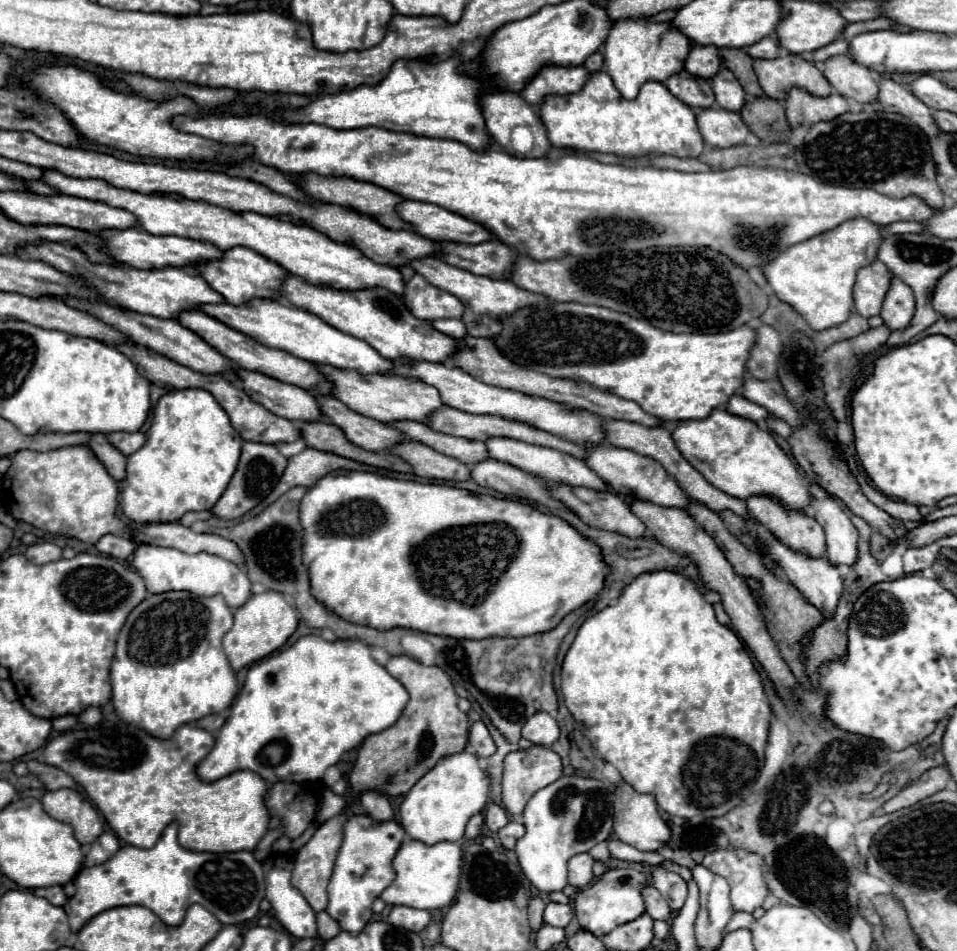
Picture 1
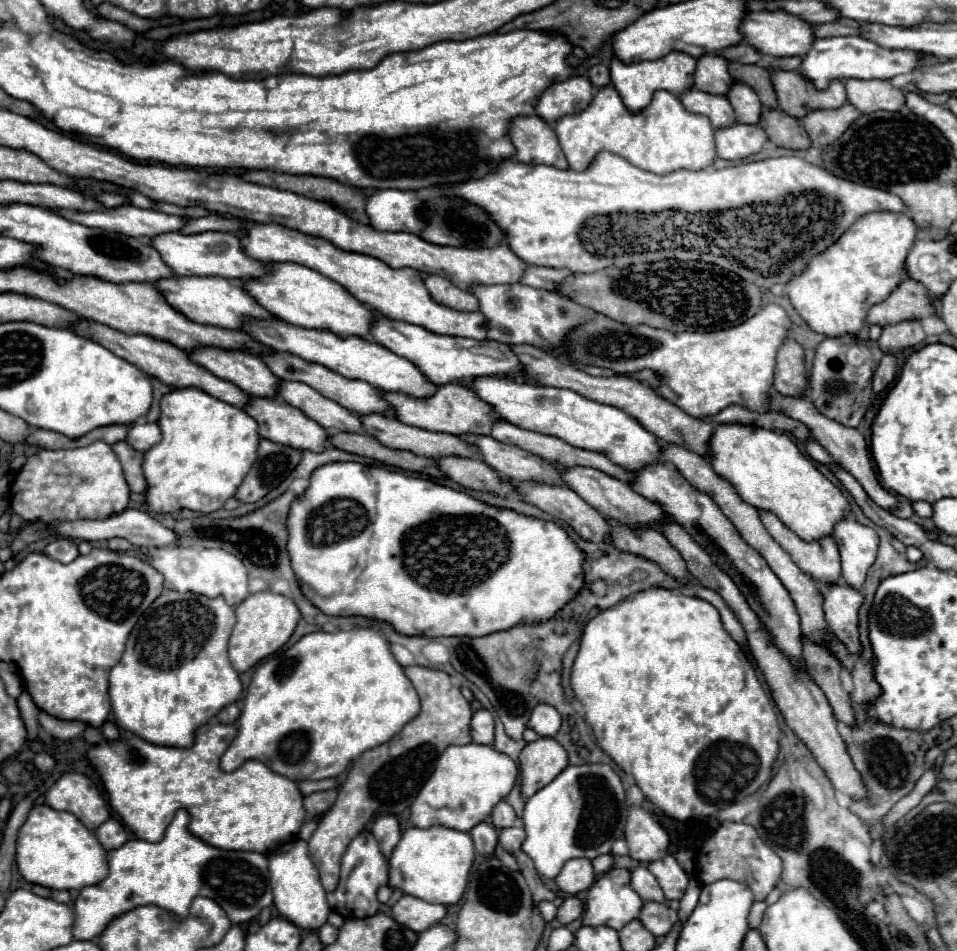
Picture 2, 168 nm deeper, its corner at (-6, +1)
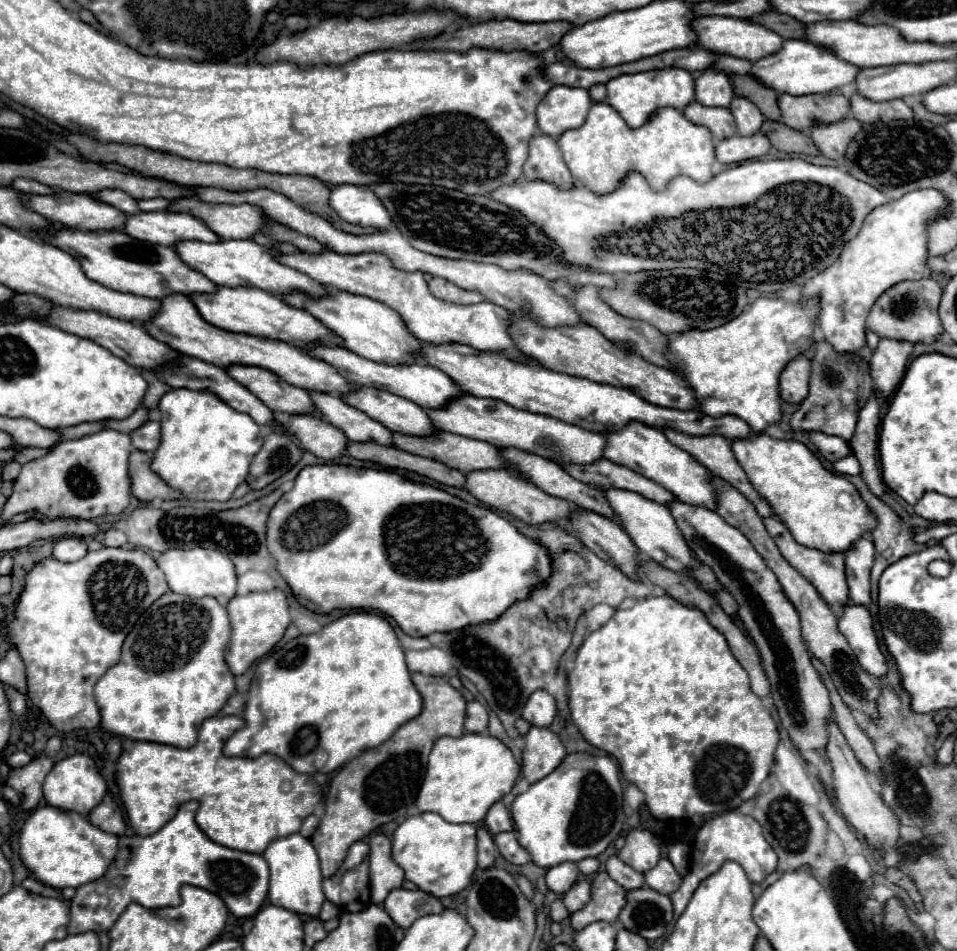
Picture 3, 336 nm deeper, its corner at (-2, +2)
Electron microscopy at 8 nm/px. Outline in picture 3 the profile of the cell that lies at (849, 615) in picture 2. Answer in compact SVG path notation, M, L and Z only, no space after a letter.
M847 603L837 613L837 627L845 635L849 647L853 649L859 665L869 671L873 677L881 677L887 671L885 657L877 645L877 637L873 633L873 623L867 607Z

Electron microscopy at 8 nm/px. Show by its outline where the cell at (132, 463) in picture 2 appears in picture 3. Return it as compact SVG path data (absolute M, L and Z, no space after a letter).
M133 451L129 457L129 479L131 479L131 493L145 503L153 499L177 499L179 493L167 487L151 469L151 453Z

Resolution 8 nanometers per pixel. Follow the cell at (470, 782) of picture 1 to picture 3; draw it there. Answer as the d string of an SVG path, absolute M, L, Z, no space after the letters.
M465 733L457 739L441 737L429 755L427 775L415 807L419 813L439 813L449 823L481 823L489 807L511 791L517 777L519 765L499 739L473 733Z

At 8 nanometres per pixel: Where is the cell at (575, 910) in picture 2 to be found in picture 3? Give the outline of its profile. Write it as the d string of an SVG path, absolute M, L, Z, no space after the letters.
M579 881L579 883L575 883L575 885L563 895L563 903L565 903L565 907L567 907L569 913L579 911L589 899L591 899L589 881Z

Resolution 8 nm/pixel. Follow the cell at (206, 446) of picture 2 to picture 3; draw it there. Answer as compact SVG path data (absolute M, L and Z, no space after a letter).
M171 389L159 401L161 411L161 441L153 453L151 469L185 499L191 501L227 501L239 483L245 481L249 463L261 449L261 427L247 415L231 409L209 391Z

